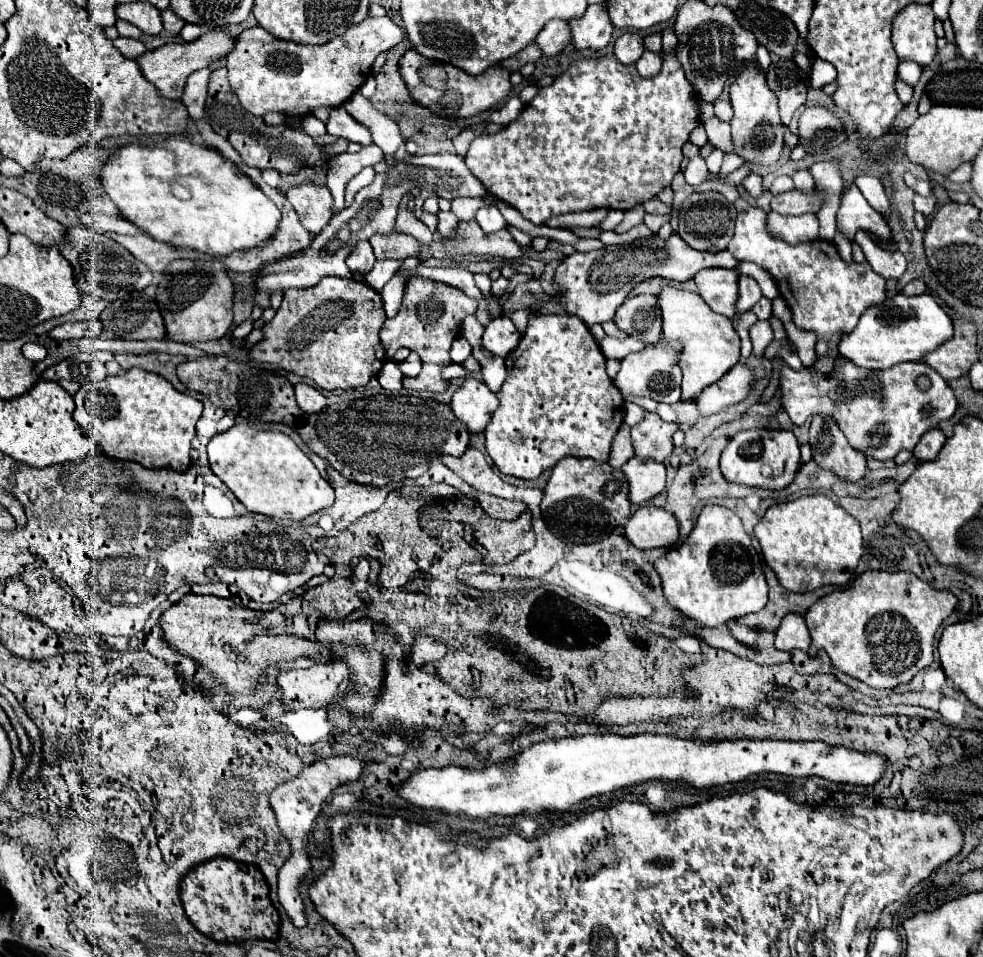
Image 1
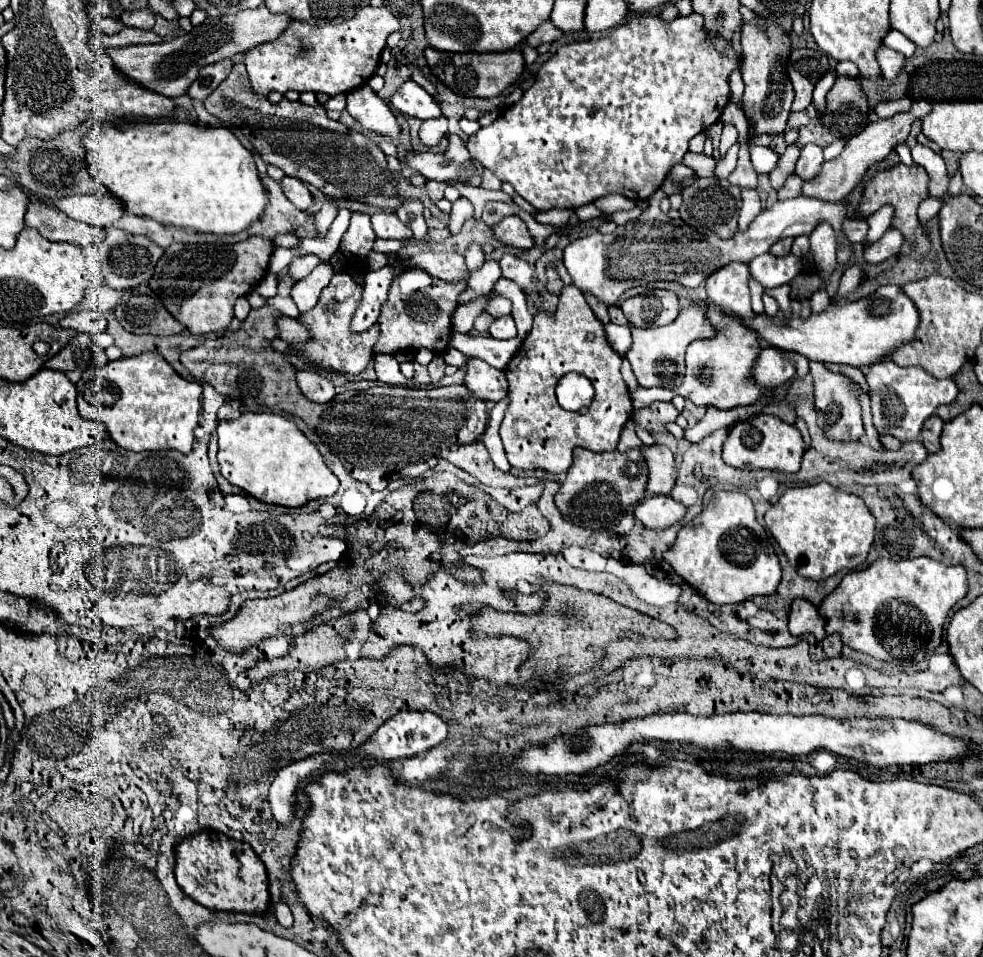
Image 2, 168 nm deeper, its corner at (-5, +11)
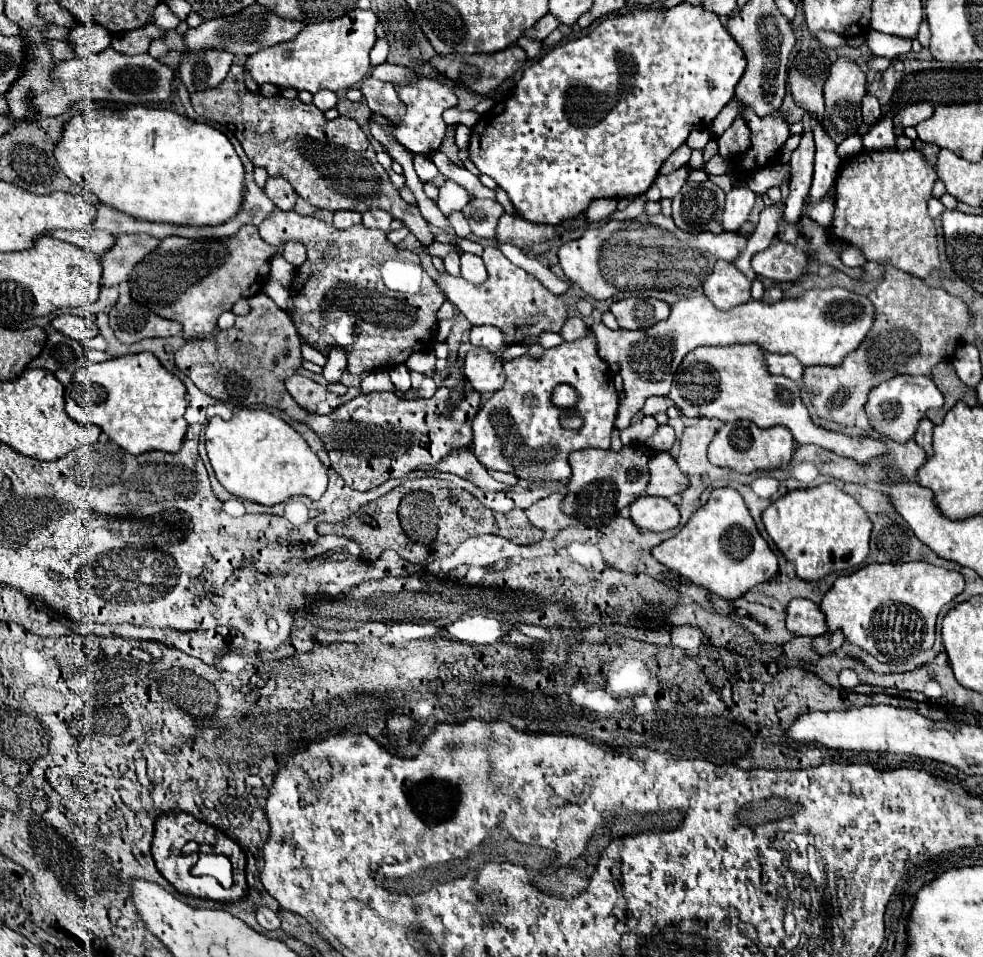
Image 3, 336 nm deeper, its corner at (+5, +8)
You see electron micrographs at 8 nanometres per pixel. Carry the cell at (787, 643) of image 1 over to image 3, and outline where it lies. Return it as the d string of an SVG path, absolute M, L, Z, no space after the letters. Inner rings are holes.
M792 599L786 613L788 613L786 627L794 635L818 637L828 631L824 613L818 609L816 603L812 603L808 599Z

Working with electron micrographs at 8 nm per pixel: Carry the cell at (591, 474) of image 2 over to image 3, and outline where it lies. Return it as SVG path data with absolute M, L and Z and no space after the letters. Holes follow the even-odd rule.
M628 445L620 451L612 449L580 449L574 451L570 459L572 477L568 483L568 495L564 497L562 511L570 517L576 517L584 525L594 525L594 521L606 521L612 519L618 511L628 507L632 501L636 501L640 495L644 495L646 485L650 481L648 473L648 461L652 453L648 445ZM588 503L588 519L584 513L584 507Z

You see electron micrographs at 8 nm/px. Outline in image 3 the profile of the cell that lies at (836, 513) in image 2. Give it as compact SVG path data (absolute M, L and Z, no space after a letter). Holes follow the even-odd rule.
M834 483L812 487L812 489L796 489L786 493L762 513L762 521L766 525L768 535L780 549L780 553L796 565L796 573L804 581L818 581L820 577L826 577L828 573L836 573L836 571L852 571L860 567L860 563L868 557L872 523L866 511L860 507L860 503Z

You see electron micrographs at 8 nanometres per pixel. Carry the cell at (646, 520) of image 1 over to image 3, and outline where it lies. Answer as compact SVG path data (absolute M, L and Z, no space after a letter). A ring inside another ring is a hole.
M640 495L630 505L630 519L634 521L636 527L658 533L674 529L680 521L680 513L676 505L672 505L666 497Z

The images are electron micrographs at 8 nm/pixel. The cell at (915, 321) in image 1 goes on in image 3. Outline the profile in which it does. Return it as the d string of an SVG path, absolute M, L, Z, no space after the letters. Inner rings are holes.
M814 287L794 299L780 299L772 305L750 299L748 303L736 305L728 311L716 309L708 297L698 295L674 303L670 317L650 329L612 331L604 323L594 323L590 331L596 335L600 357L624 379L626 397L620 401L616 415L616 427L624 429L630 425L632 417L642 411L648 397L668 395L678 365L686 353L696 347L758 343L764 351L790 353L798 357L804 367L840 365L840 361L866 337L872 321L874 307L868 297L850 293L842 287Z

